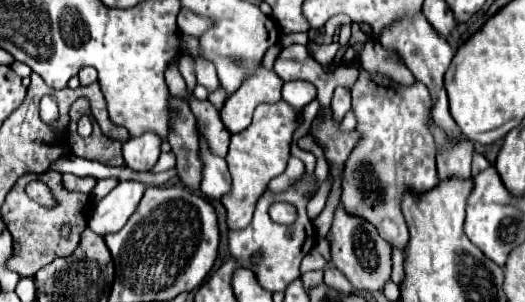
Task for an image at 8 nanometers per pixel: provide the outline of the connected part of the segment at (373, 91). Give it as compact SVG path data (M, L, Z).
M357 62L357 70L359 70L359 78L349 90L351 90L351 112L357 118L357 132L361 134L361 138L343 166L341 204L345 212L349 212L351 216L363 218L369 224L373 224L379 236L389 242L389 246L405 252L409 242L409 228L401 212L401 200L405 194L413 194L417 198L427 190L431 190L433 186L437 186L439 182L437 166L435 166L435 142L427 128L427 120L431 112L431 96L425 84L415 82L411 86L403 86L391 80L389 76L361 68L361 62Z

